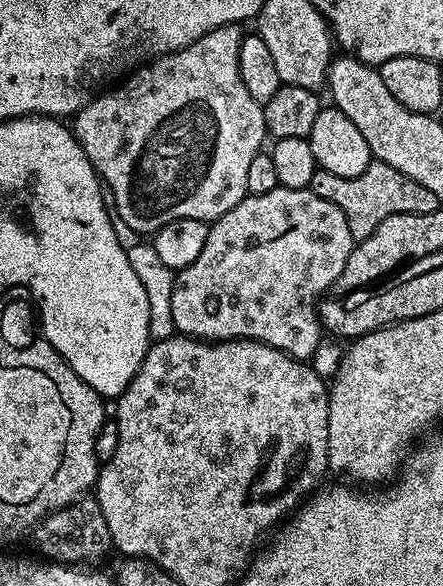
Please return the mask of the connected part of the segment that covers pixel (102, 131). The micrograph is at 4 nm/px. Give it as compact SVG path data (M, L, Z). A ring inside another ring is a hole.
M239 25L220 26L204 34L204 38L192 42L192 46L169 52L166 56L158 56L141 65L137 70L131 71L122 82L126 84L119 83L114 86L119 86L119 88L114 88L111 92L104 93L103 96L102 93L95 95L94 99L87 102L73 117L74 137L80 142L84 154L88 154L92 166L98 172L103 185L108 189L108 196L112 201L112 208L117 219L119 221L122 219L132 231L153 234L159 232L164 226L168 226L168 222L176 222L180 218L196 218L213 222L219 220L228 210L232 210L232 206L236 206L247 196L248 165L251 164L252 158L256 158L258 152L263 151L265 144L262 143L268 140L268 133L262 113L263 105L258 104L256 98L248 94L244 82L240 82L240 46L243 35L243 29Z

